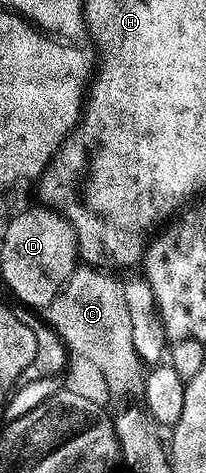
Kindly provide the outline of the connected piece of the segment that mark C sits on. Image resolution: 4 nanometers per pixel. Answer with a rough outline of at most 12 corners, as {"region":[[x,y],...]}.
{"region":[[85,264],[45,307],[111,392],[140,378],[113,273]]}

